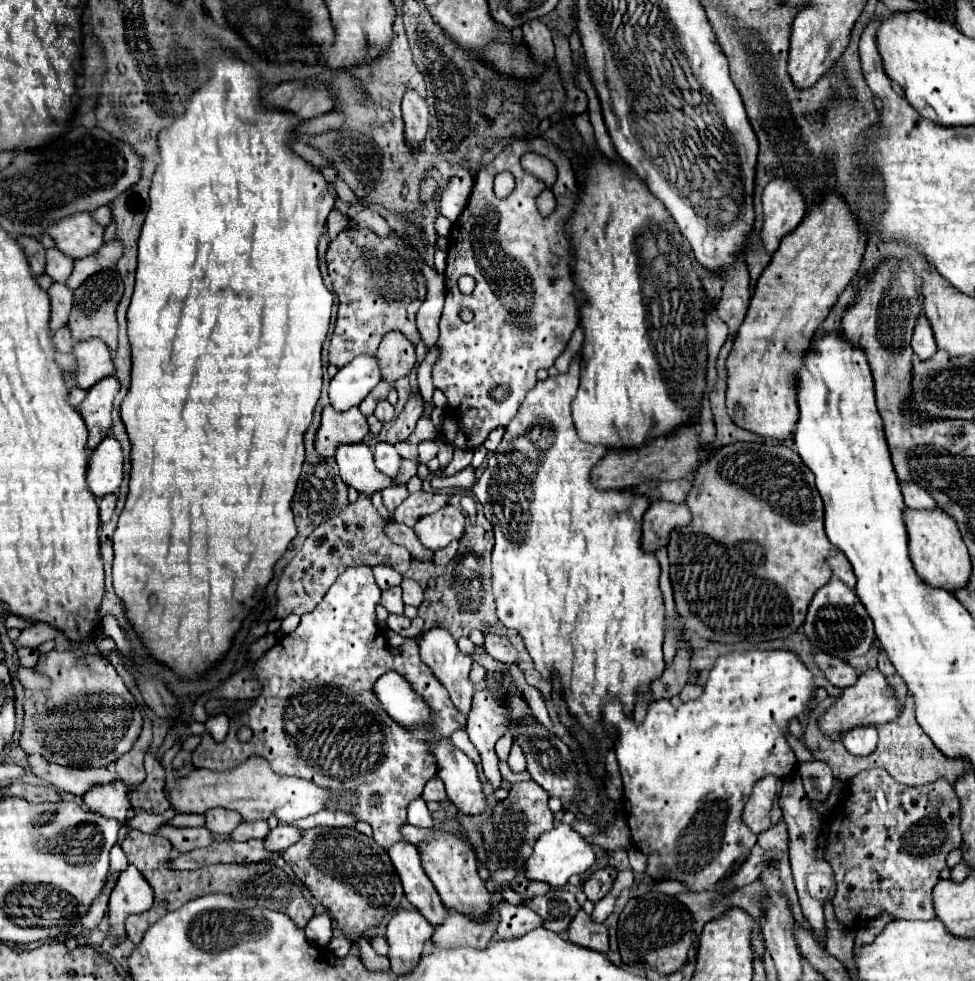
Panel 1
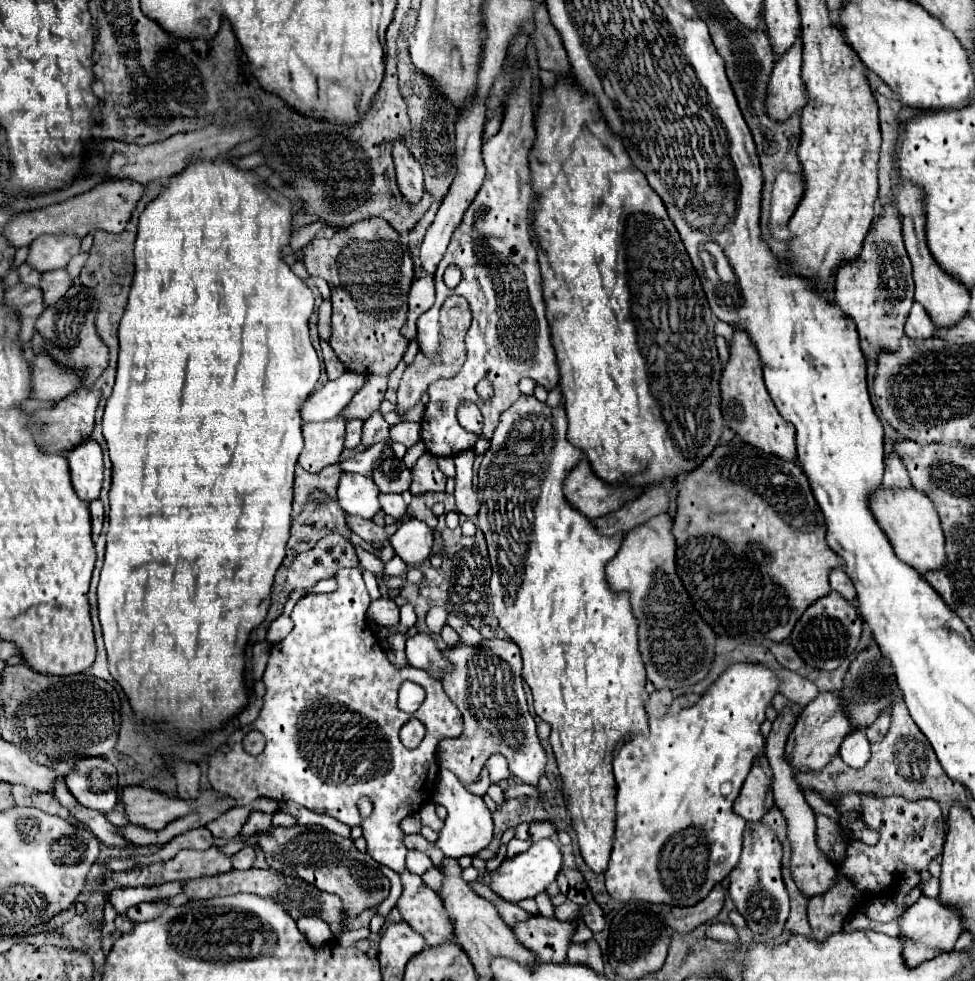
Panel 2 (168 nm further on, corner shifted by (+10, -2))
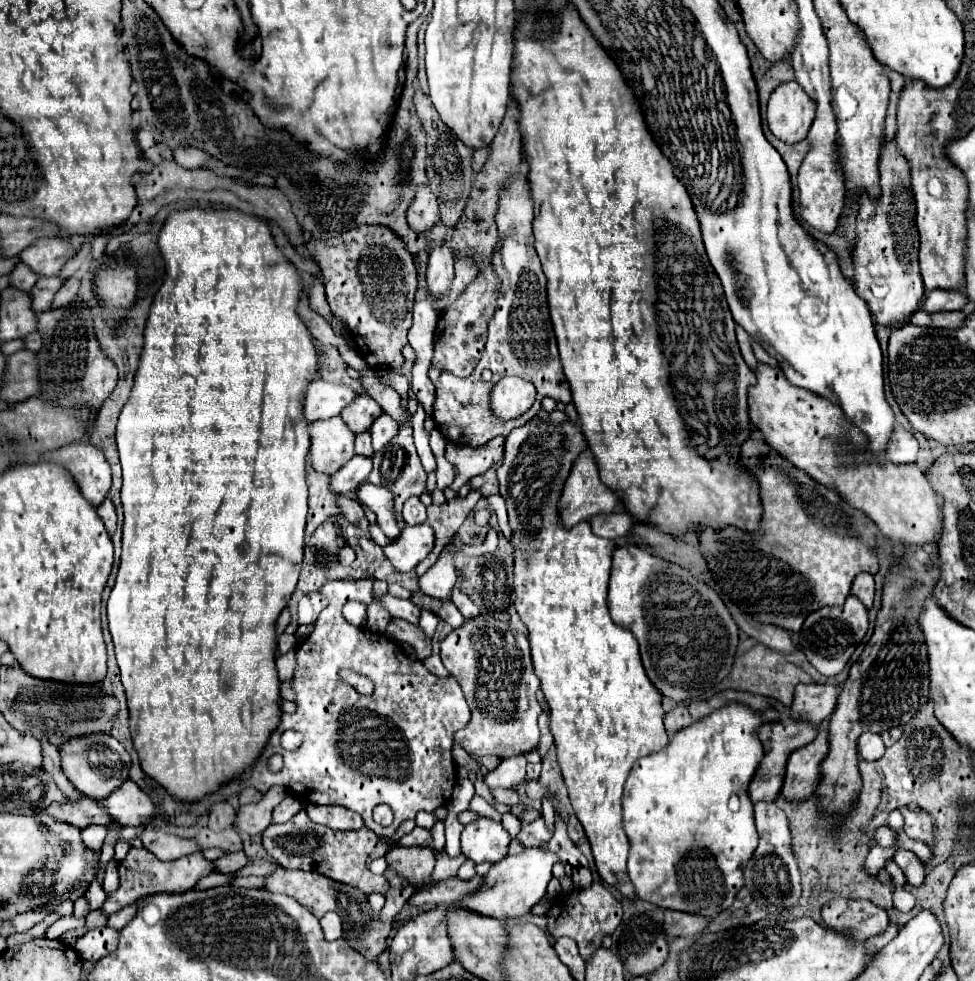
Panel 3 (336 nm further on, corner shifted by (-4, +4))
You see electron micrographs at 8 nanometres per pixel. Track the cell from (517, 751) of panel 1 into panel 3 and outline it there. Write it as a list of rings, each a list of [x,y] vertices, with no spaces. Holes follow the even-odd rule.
[[[524,756],[504,758],[494,772],[488,772],[484,776],[484,782],[490,790],[496,788],[518,790],[518,786],[526,782],[526,758]]]

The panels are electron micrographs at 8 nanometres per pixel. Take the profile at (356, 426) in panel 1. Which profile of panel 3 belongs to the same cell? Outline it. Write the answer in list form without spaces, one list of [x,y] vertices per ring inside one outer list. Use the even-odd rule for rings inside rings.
[[[340,416],[310,424],[310,462],[316,472],[334,474],[354,456],[354,432]]]

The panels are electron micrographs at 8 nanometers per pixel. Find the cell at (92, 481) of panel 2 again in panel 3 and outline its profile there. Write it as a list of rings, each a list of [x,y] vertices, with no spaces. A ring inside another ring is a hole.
[[[68,444],[60,450],[44,454],[42,460],[54,460],[62,464],[78,482],[84,498],[94,506],[98,506],[106,498],[112,486],[110,464],[104,456],[104,450],[98,446]]]

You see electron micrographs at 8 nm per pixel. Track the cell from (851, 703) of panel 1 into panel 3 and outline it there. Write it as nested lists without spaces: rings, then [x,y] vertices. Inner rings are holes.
[[[820,724],[814,742],[790,754],[782,796],[788,796],[788,800],[804,800],[816,790],[816,784],[822,780],[822,762],[828,756],[828,746],[828,730]]]

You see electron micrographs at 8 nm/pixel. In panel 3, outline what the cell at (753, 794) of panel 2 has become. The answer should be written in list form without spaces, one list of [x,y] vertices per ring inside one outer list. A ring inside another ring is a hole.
[[[782,718],[780,722],[766,722],[760,730],[758,730],[758,738],[764,746],[764,758],[748,786],[748,794],[750,794],[750,800],[756,804],[756,802],[774,802],[780,794],[780,788],[782,788],[782,782],[784,782],[784,768],[786,768],[786,760],[790,756],[792,750],[812,742],[816,736],[816,728],[808,726],[806,722],[794,722],[792,718]]]

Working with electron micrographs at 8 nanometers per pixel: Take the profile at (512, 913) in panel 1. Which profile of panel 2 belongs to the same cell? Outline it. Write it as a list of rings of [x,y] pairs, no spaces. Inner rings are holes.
[[[532,916],[526,922],[514,926],[516,938],[532,950],[540,960],[564,964],[566,962],[566,948],[576,934],[576,926],[570,922],[560,922],[556,918],[546,916]]]

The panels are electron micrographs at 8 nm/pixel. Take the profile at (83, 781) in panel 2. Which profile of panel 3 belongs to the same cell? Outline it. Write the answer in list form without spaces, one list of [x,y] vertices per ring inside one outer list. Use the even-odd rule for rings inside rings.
[[[92,734],[84,738],[74,738],[60,750],[62,754],[62,770],[72,780],[76,790],[80,790],[84,796],[104,800],[122,786],[128,780],[130,770],[130,754],[124,750],[124,746],[112,738],[110,734]]]

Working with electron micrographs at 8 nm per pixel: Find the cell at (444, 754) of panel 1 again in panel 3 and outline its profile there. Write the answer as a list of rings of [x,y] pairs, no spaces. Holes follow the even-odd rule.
[[[478,816],[474,822],[464,826],[462,832],[462,854],[476,864],[480,862],[498,862],[506,856],[510,844],[510,834],[488,816]]]

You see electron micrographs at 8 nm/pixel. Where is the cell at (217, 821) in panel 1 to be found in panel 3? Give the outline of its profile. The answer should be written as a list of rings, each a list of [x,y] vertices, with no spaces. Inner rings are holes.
[[[272,786],[262,796],[260,802],[240,806],[240,810],[236,812],[234,828],[246,834],[262,834],[272,824],[274,806],[278,806],[284,798],[286,798],[286,792],[282,790],[282,786]]]

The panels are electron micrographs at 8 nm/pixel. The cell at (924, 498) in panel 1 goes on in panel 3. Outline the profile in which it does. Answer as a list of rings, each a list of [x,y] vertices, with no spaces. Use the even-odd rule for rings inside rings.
[[[896,424],[892,442],[888,442],[886,458],[896,464],[914,464],[916,452],[918,452],[918,440],[914,438],[914,434],[906,432],[900,424]]]

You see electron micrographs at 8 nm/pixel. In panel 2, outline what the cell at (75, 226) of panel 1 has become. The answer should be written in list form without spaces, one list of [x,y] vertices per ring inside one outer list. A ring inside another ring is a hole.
[[[42,234],[30,244],[26,262],[40,274],[66,268],[72,256],[80,252],[80,238],[76,236],[52,236]]]

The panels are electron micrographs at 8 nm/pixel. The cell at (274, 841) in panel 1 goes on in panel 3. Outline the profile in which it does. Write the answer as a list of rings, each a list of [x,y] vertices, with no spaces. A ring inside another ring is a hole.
[[[242,850],[240,852],[230,852],[230,854],[216,860],[216,872],[222,872],[222,874],[236,872],[238,868],[246,866],[246,862],[248,862],[248,856]]]

